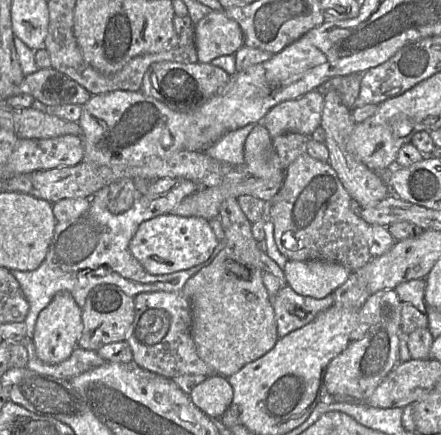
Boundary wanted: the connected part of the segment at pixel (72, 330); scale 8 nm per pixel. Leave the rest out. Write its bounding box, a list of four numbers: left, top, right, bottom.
[33,292,82,364]

